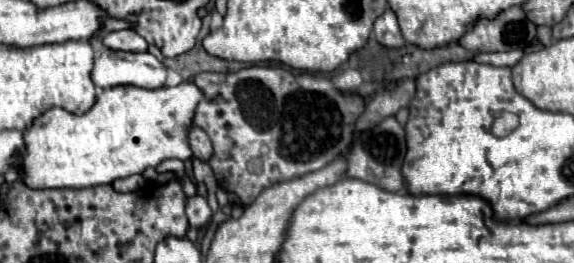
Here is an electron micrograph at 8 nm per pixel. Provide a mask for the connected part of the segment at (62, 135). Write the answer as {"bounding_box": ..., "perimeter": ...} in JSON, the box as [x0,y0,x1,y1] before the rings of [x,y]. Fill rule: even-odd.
{"bounding_box":[21,80,203,188],"perimeter":[[[183,80],[179,86],[163,86],[157,90],[139,86],[107,88],[97,94],[93,108],[81,116],[63,108],[51,108],[41,118],[37,118],[29,130],[25,130],[27,156],[21,160],[25,166],[23,180],[25,184],[31,184],[31,188],[89,188],[141,174],[145,168],[155,168],[169,158],[187,160],[193,156],[187,134],[193,126],[195,106],[201,100],[203,92],[191,80]]]}

